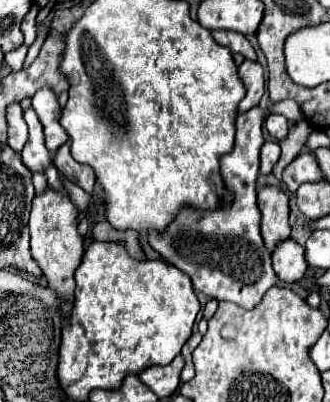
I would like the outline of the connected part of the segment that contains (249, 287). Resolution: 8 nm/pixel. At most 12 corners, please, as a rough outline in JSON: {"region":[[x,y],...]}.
{"region":[[267,114],[237,116],[221,160],[231,208],[183,208],[151,248],[215,300],[255,308],[279,278],[255,182]]}

